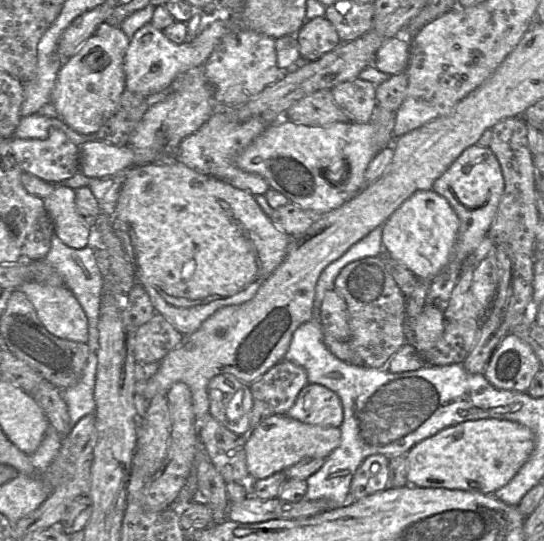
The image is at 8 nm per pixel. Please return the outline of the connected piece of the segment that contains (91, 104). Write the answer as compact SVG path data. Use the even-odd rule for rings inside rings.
M103 23L72 57L65 60L52 91L51 103L54 105L59 118L76 132L83 135L95 134L117 110L125 90L124 57L129 43L130 38L119 26Z

